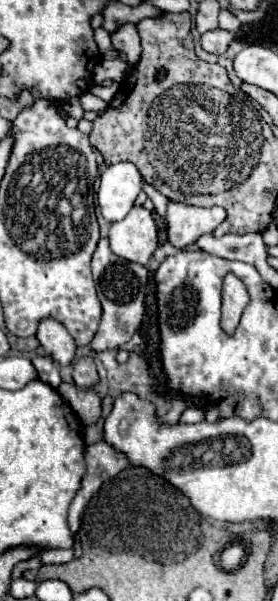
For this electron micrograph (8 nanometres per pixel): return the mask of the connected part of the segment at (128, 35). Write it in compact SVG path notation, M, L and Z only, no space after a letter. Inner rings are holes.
M122 24L122 28L118 28L116 32L110 34L110 38L112 38L112 46L118 52L122 52L130 64L138 62L138 58L140 58L140 38L138 38L134 24Z

